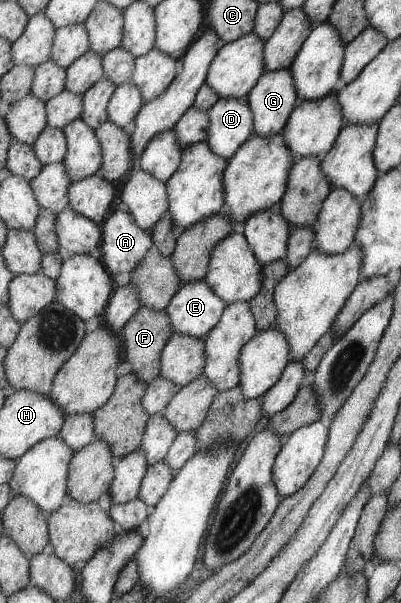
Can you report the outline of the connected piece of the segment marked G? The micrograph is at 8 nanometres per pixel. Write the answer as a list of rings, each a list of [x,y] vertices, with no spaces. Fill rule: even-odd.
[[[290,67],[266,71],[246,98],[255,116],[254,133],[263,137],[280,134],[301,102],[300,96]]]

